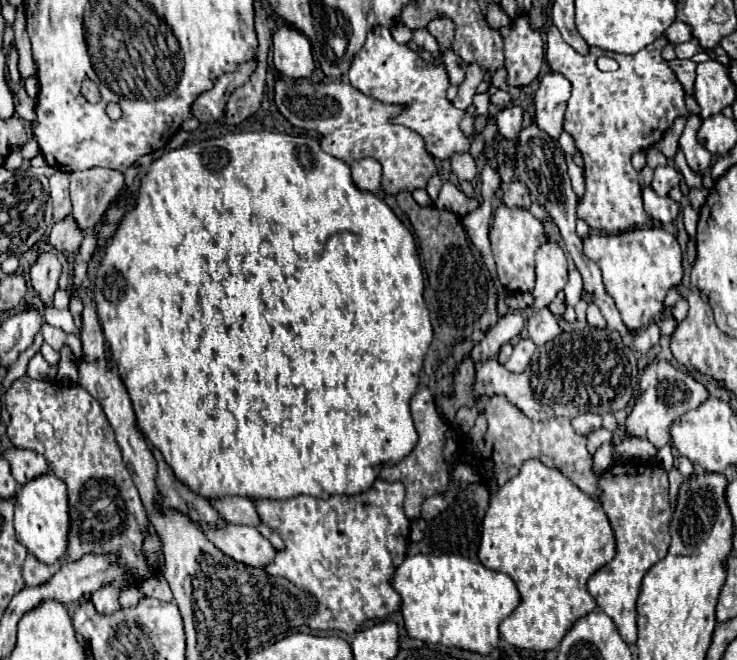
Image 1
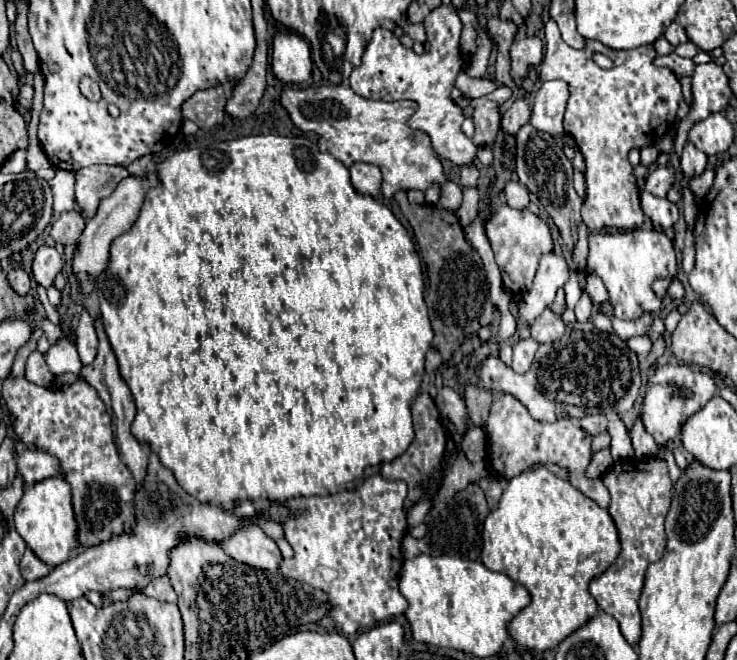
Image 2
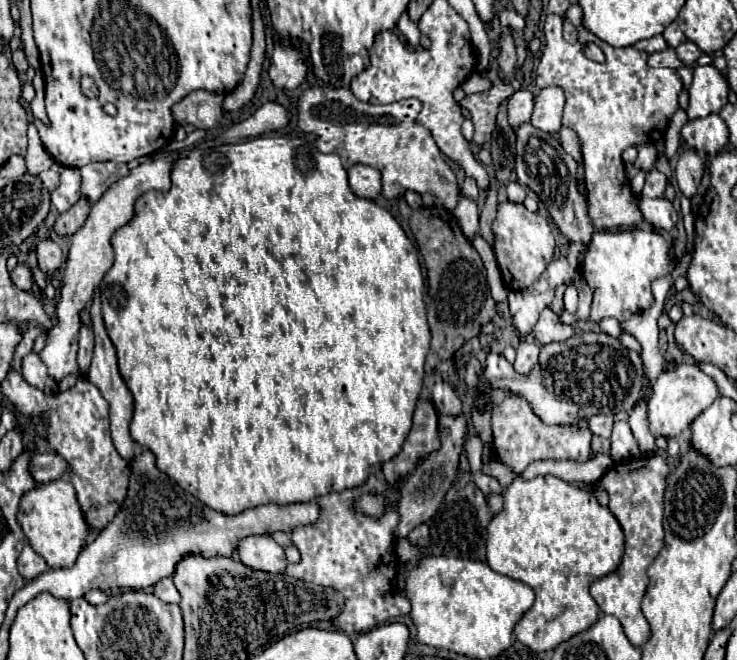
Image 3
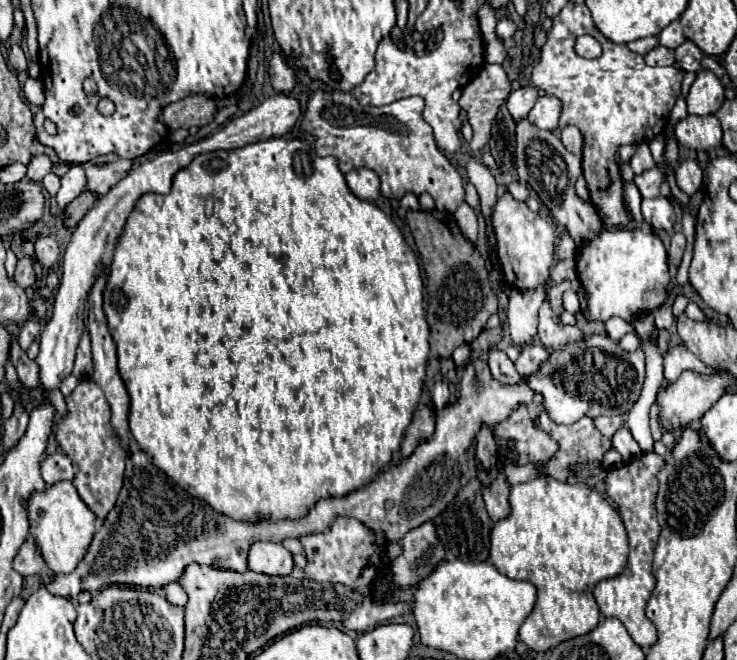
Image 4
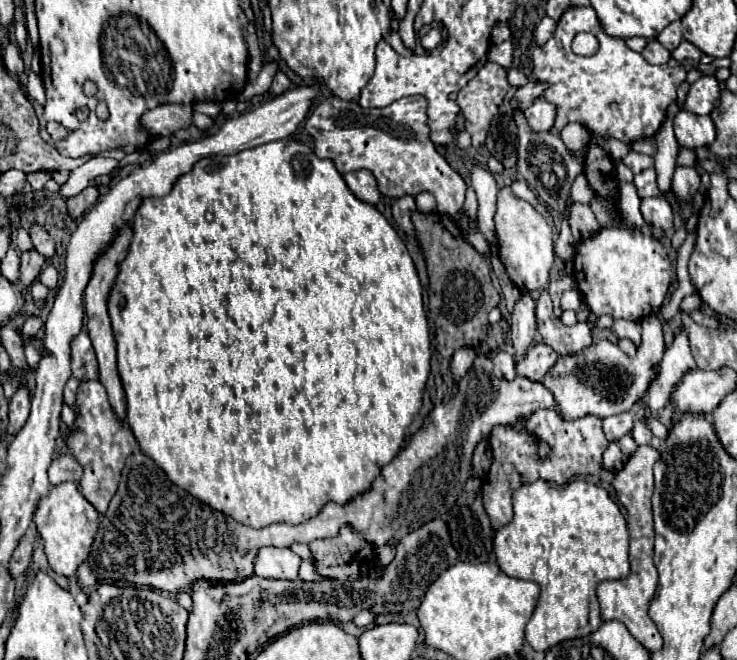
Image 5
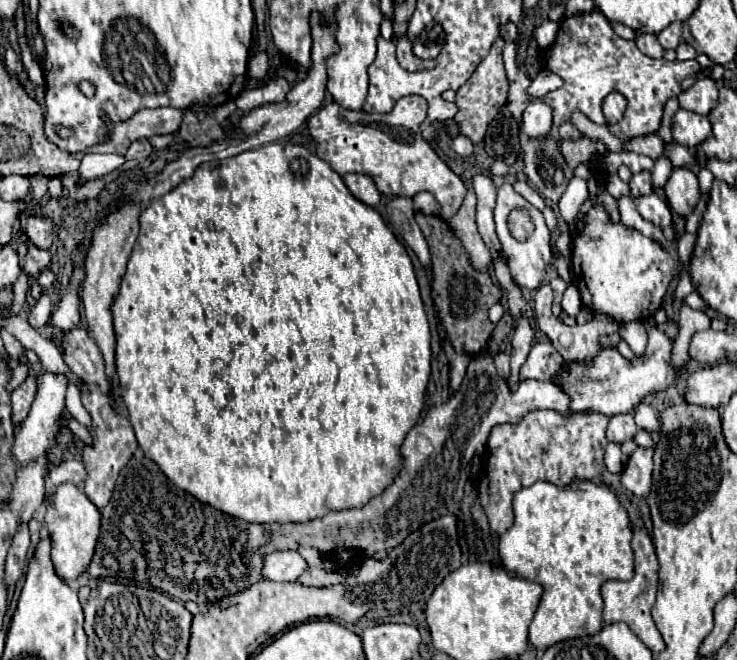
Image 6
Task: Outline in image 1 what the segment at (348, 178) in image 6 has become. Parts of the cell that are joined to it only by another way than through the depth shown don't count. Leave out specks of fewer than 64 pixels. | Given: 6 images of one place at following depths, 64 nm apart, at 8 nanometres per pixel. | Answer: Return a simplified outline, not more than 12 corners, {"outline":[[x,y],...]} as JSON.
{"outline":[[374,158],[352,162],[352,180],[360,190],[380,192],[382,166]]}

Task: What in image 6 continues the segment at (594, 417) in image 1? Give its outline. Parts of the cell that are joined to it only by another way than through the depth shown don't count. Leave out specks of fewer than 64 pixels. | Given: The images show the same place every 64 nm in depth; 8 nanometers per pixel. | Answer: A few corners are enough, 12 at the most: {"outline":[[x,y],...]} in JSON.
{"outline":[[618,414],[608,422],[606,436],[622,444],[634,438],[634,414]]}

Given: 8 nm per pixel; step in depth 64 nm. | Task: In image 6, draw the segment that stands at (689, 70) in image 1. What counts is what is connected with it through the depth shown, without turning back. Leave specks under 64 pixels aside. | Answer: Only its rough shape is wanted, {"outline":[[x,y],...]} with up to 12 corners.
{"outline":[[636,34],[636,46],[650,58],[664,58],[654,34]]}

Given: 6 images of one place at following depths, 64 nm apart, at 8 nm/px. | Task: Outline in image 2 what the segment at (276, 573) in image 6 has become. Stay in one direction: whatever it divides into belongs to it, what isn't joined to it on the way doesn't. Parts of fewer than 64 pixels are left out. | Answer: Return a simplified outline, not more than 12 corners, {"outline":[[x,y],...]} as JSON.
{"outline":[[242,526],[218,546],[236,562],[274,572],[282,554],[258,526]]}

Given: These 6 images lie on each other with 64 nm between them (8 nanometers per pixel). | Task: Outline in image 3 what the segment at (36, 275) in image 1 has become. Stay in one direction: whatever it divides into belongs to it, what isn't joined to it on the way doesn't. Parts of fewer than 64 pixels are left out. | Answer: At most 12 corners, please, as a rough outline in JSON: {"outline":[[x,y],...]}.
{"outline":[[52,240],[36,248],[38,268],[52,276],[64,262],[62,250]]}

